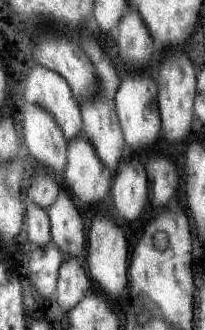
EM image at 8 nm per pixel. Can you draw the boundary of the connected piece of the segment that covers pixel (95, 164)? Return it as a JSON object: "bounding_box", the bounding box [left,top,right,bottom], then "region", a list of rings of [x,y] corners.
{"bounding_box":[66,135,108,205],"region":[[[83,135],[67,143],[66,185],[84,205],[96,205],[108,199],[108,169],[102,165],[96,150]]]}

